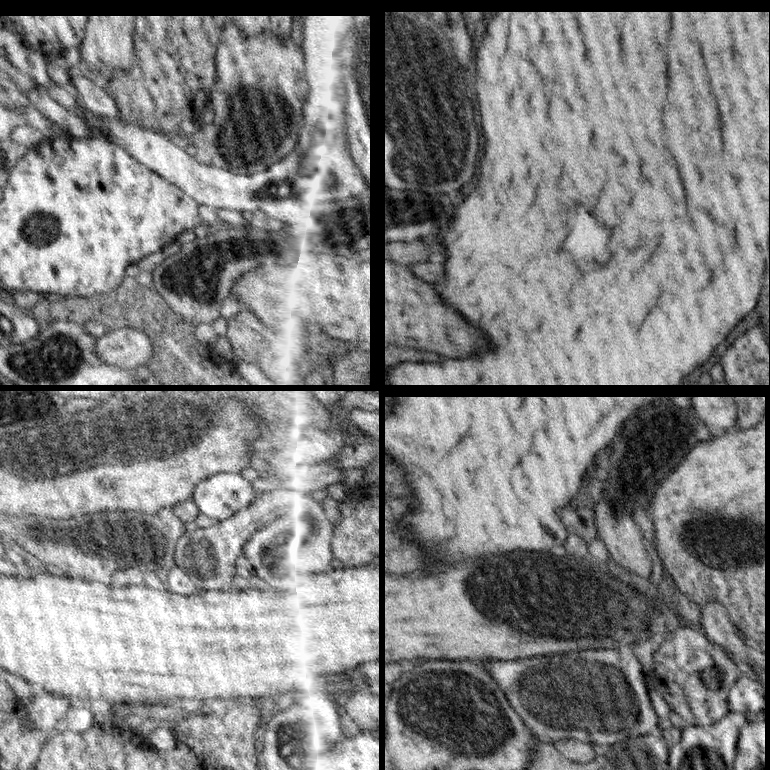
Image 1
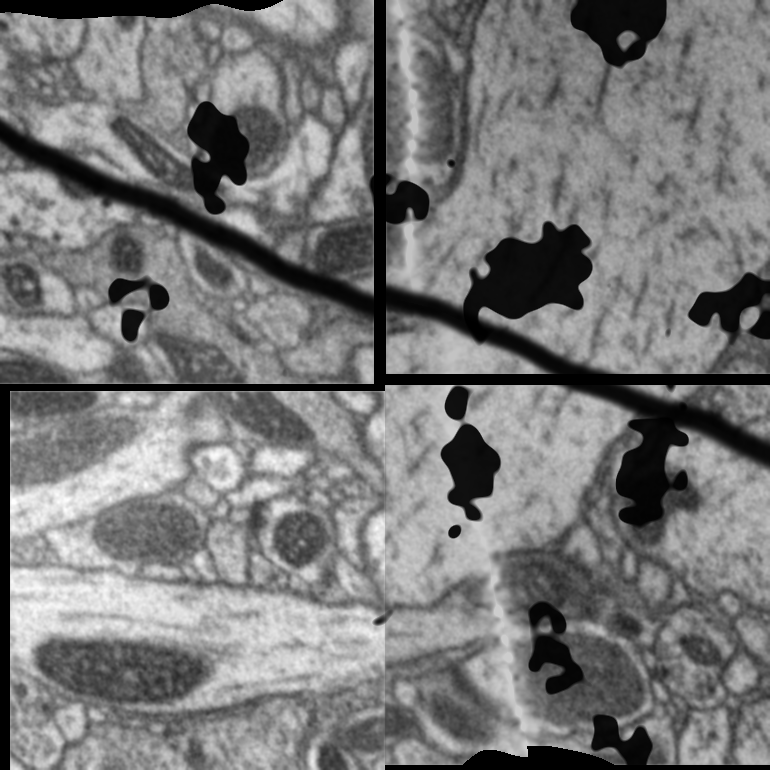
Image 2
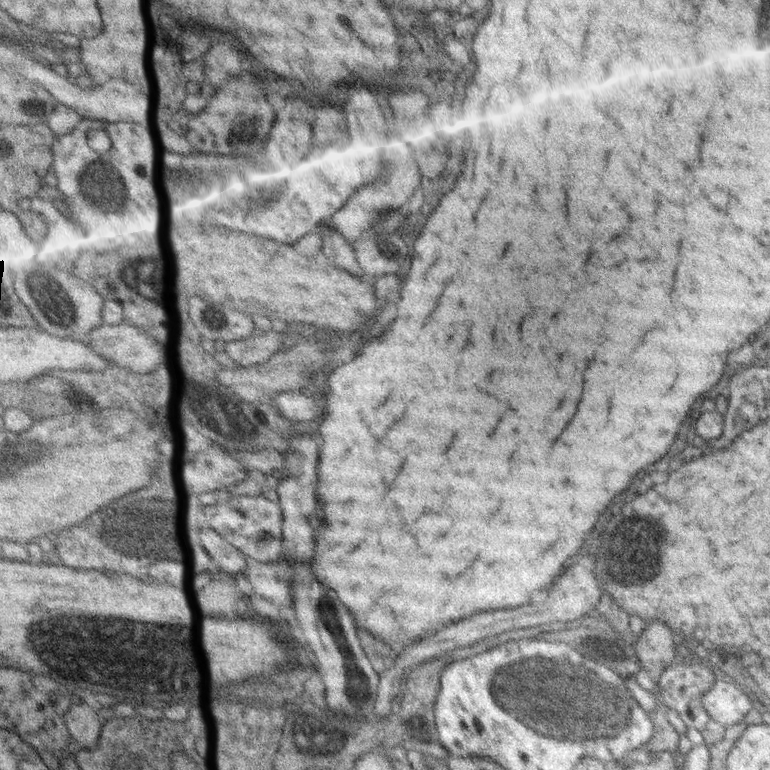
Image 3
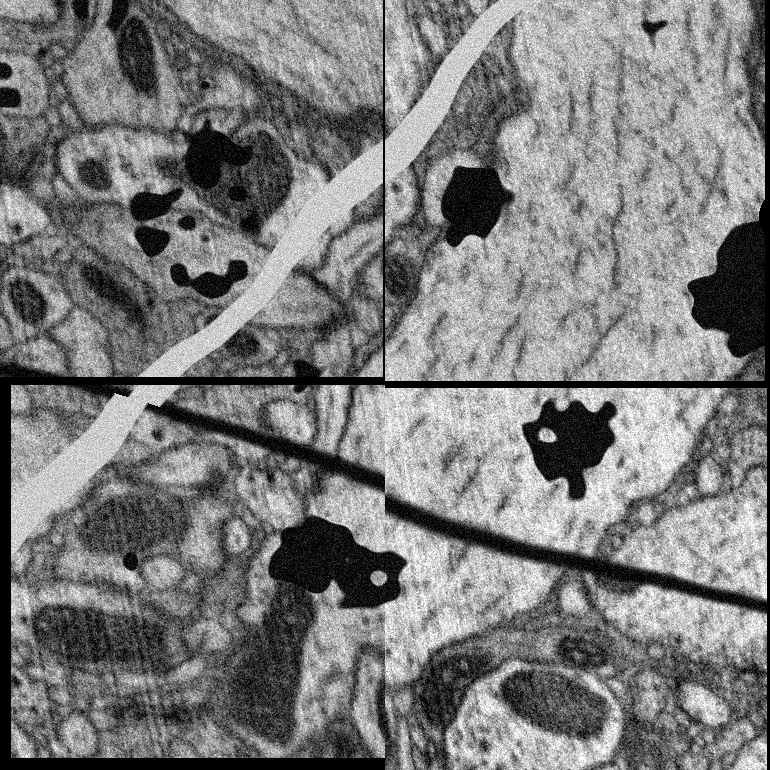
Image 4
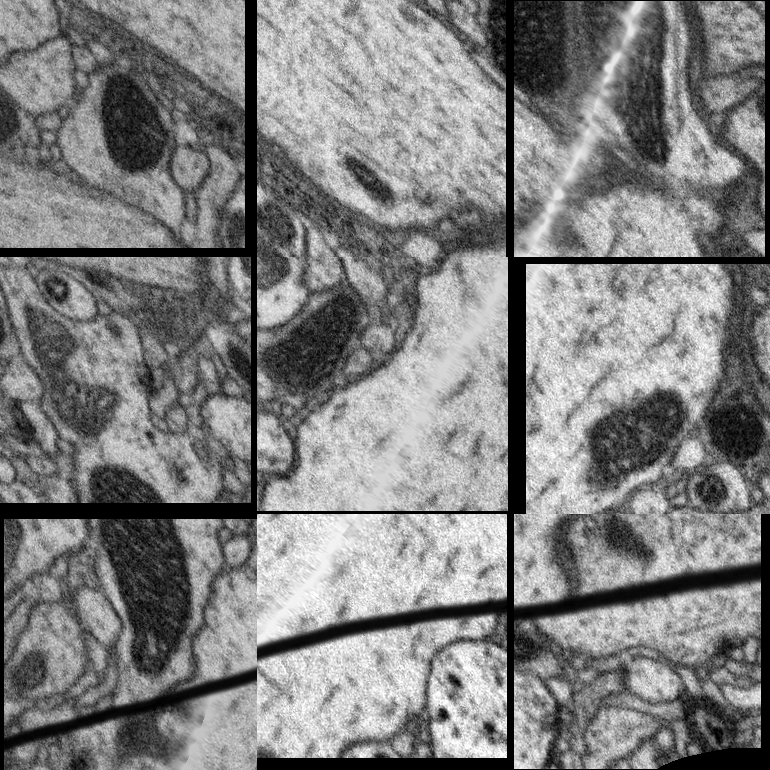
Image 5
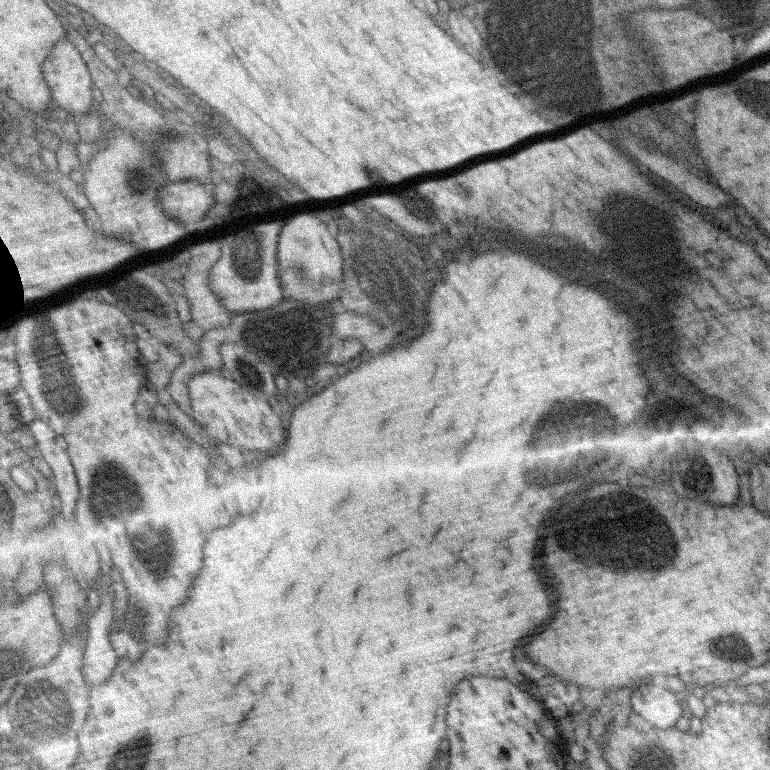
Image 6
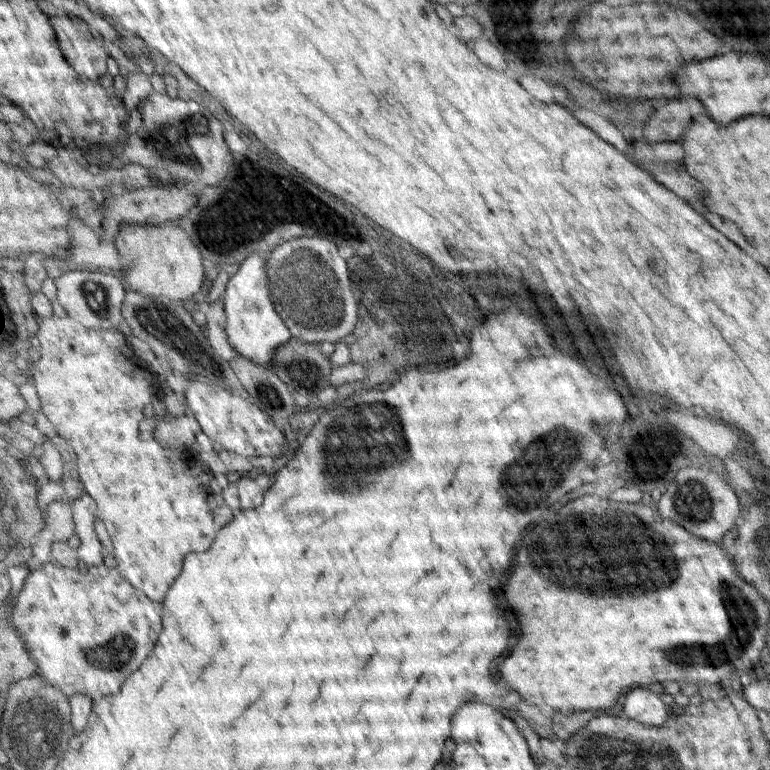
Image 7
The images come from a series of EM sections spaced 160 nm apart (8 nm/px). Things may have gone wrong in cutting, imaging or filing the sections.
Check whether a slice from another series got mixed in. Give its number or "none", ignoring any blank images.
none

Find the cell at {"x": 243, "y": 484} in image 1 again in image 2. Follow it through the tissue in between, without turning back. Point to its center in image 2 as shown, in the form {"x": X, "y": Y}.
{"x": 218, "y": 464}

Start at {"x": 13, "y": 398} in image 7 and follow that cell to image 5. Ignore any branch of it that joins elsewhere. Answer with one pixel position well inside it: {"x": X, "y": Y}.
{"x": 19, "y": 380}

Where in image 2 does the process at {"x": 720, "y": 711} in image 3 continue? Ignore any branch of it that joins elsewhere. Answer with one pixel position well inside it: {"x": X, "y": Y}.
{"x": 741, "y": 676}

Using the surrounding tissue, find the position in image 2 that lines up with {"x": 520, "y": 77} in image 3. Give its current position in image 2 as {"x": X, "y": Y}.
{"x": 530, "y": 61}

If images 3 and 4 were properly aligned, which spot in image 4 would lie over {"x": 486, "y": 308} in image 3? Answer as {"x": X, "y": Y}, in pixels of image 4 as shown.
{"x": 486, "y": 326}

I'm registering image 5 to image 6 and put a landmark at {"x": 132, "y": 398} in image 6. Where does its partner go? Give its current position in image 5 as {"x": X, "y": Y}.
{"x": 137, "y": 412}

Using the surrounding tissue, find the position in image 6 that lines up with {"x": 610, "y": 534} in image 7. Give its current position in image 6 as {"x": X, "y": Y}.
{"x": 617, "y": 527}

